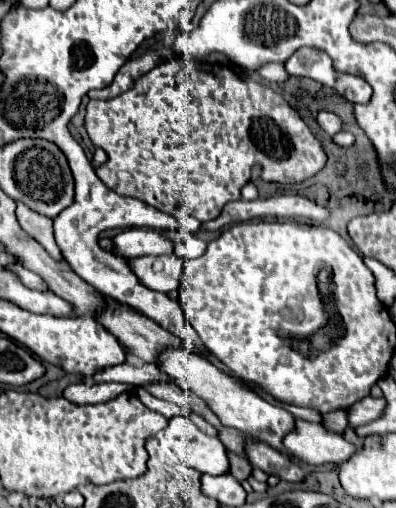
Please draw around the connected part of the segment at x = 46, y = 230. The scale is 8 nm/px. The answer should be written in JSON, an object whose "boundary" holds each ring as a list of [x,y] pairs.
{"boundary":[[[22,202],[16,204],[16,216],[18,216],[18,222],[22,224],[24,232],[30,232],[30,236],[34,236],[34,240],[38,240],[54,260],[62,260],[62,254],[54,242],[50,218],[26,208],[26,204],[22,204]]]}

